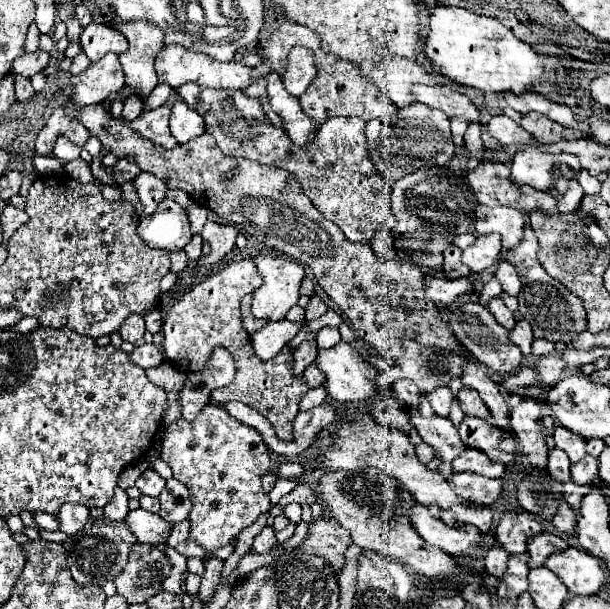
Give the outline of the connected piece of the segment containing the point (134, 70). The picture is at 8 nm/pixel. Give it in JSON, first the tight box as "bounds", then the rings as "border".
{"bounds":[112,21,164,103],"border":[[[146,21],[116,23],[112,25],[128,39],[130,47],[120,55],[124,67],[126,85],[134,89],[134,95],[146,103],[154,87],[158,85],[158,75],[154,73],[154,57],[164,47],[164,33],[156,25]]]}

